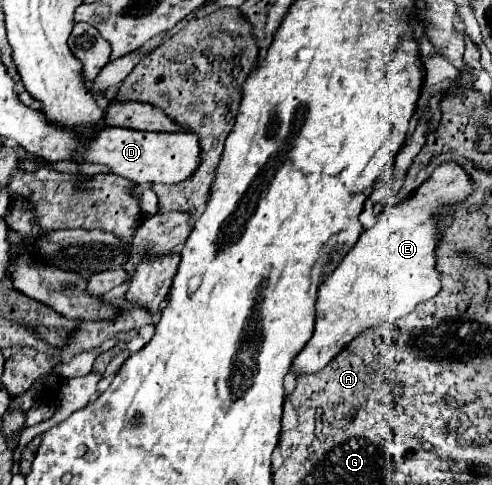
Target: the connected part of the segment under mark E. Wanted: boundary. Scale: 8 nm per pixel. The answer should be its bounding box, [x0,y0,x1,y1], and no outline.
[292,162,472,376]

